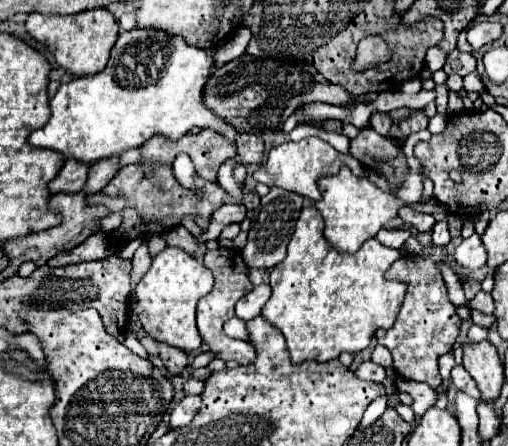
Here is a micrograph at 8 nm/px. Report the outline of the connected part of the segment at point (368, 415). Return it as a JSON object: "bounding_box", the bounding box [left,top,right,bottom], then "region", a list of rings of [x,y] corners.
{"bounding_box":[359,396,387,429],"region":[[[382,396],[374,400],[365,410],[362,420],[359,424],[359,429],[365,429],[371,426],[386,410],[387,396]]]}

